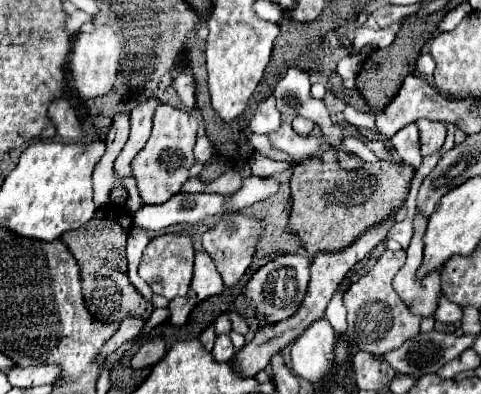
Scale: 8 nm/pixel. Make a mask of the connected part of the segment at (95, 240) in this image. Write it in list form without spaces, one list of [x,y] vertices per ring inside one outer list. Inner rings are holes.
[[[102,207],[96,219],[90,219],[84,227],[64,233],[60,239],[68,245],[80,265],[80,281],[86,307],[90,315],[100,323],[120,323],[126,317],[150,319],[154,307],[146,301],[126,275],[126,237],[130,233],[132,219],[124,207]]]

